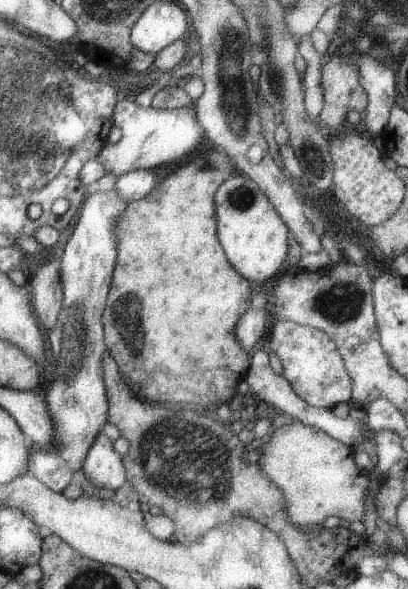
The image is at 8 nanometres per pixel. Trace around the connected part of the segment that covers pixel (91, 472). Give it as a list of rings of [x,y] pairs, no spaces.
[[[105,432],[98,436],[83,471],[96,488],[117,492],[129,482],[124,456],[116,449],[112,437]]]

